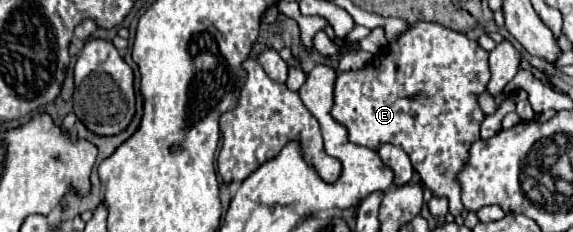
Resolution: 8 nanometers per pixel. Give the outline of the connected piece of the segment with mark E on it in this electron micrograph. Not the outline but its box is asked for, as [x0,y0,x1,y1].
[331,22,491,216]

